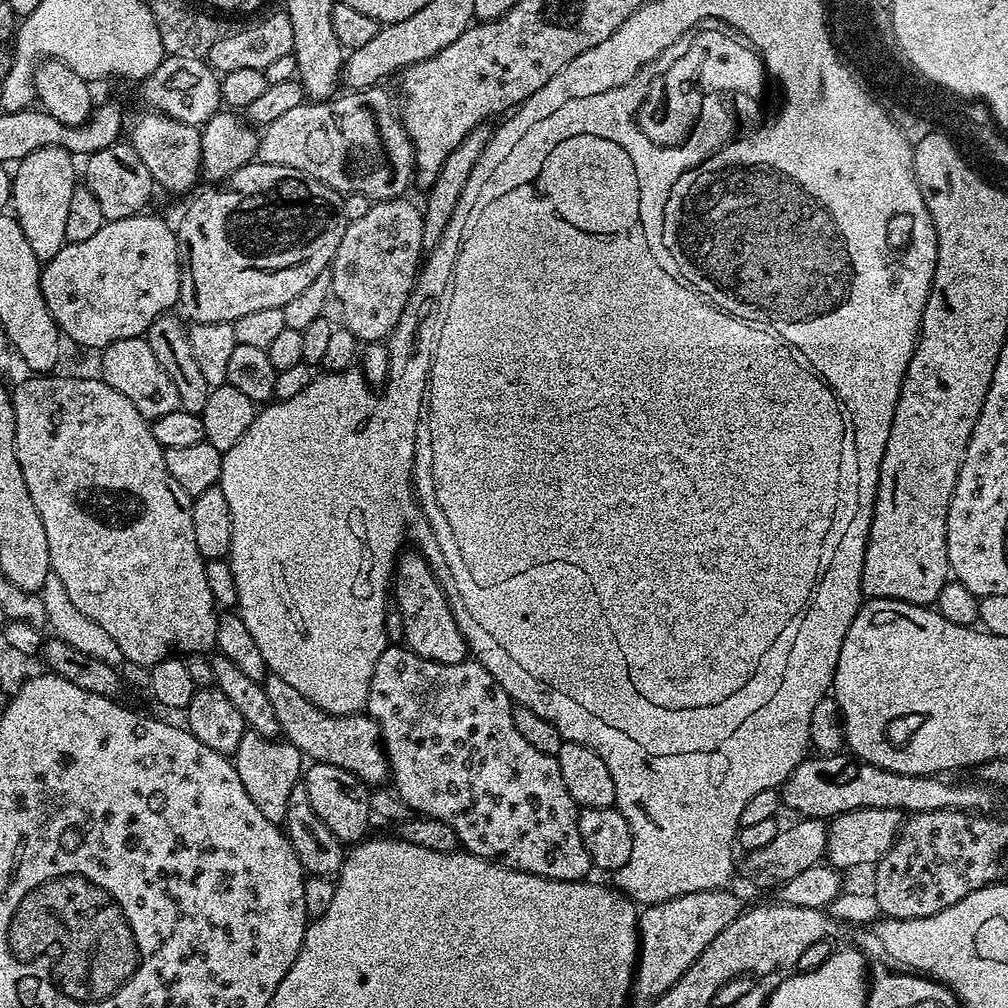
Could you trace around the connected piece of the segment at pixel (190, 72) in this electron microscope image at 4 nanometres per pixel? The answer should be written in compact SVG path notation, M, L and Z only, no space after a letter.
M165 55L158 70L145 78L139 88L141 94L148 99L149 109L187 124L203 126L222 108L220 76L199 55Z

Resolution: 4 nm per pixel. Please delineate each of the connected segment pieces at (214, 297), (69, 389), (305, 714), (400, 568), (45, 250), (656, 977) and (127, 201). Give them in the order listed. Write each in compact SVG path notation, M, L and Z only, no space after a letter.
M251 162L234 170L227 179L219 181L215 186L208 186L205 192L199 192L197 191L191 197L193 200L189 202L188 209L185 210L184 217L180 220L180 225L177 223L174 228L180 251L180 298L178 304L181 309L184 307L183 315L192 324L201 324L202 322L231 324L232 321L242 318L242 314L250 314L254 310L284 309L286 302L292 301L302 289L310 286L310 282L314 282L314 278L318 278L318 274L329 271L334 258L334 250L338 250L338 242L342 242L346 223L341 193L336 192L330 186L310 178L310 174L302 174L302 170L294 170L294 166L274 166L273 164Z
M32 374L27 377L29 380L11 389L16 453L22 466L26 490L30 490L30 498L34 498L34 510L38 510L38 518L42 518L42 527L46 529L46 546L50 550L52 563L51 575L60 579L59 587L70 594L70 602L74 602L74 606L78 606L78 610L82 610L90 622L102 626L102 630L106 630L118 642L118 648L128 664L157 664L164 659L166 650L175 650L180 654L211 653L216 647L218 609L210 594L210 582L206 582L206 561L200 557L198 545L194 543L192 497L186 494L186 490L182 490L182 486L178 486L178 482L174 482L174 478L170 478L170 470L166 470L164 449L154 438L149 421L138 414L138 410L134 410L134 402L130 402L130 398L118 394L118 390L99 378L79 380L76 376L56 375Z
M269 674L264 677L262 683L266 690L266 698L278 717L283 739L296 747L309 761L342 766L369 786L380 784L383 780L385 783L389 779L388 757L380 738L380 727L371 716L331 716L329 712L314 706L314 702L302 698L302 694L298 694L294 686L282 682L282 678Z
M405 551L397 559L394 569L394 597L402 614L403 643L411 652L430 662L460 664L469 659L468 643L462 630L458 630L458 622L448 605L444 587L419 551L411 551Z
M46 146L34 150L15 165L12 177L11 211L30 242L30 250L46 262L58 254L66 243L66 213L70 211L70 194L78 187L78 168L74 165L72 153L58 146Z
M727 887L714 890L698 890L694 894L682 894L678 898L670 898L666 902L649 904L638 916L638 959L632 981L632 992L640 1000L651 1002L657 1000L738 918L742 911L740 900Z
M117 142L106 146L106 150L93 152L83 164L83 183L90 190L90 194L98 198L98 206L102 209L105 221L138 216L147 209L144 207L147 206L152 192L154 193L152 175L138 158L138 150L134 150L131 143Z

